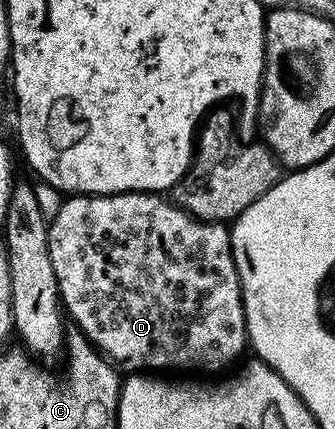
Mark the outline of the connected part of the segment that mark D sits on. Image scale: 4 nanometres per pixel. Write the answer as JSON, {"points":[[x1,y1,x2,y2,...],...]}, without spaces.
{"points":[[117,192,110,196,75,194,64,199,59,213,50,217,48,227,49,257,56,274,59,298,66,315,75,319,74,327,82,332,98,351,112,364,131,374,144,370,154,370,163,374,166,368,176,368,179,372,219,372,227,368,248,347,247,323,243,309,243,291,237,274,235,259,231,253,231,233,222,224,210,224,190,216,178,204,159,194,146,192]]}

